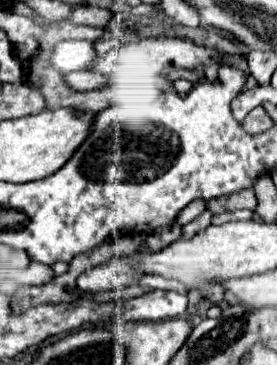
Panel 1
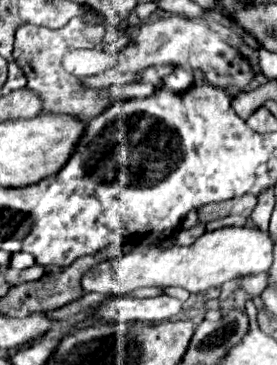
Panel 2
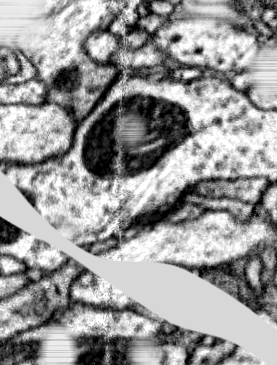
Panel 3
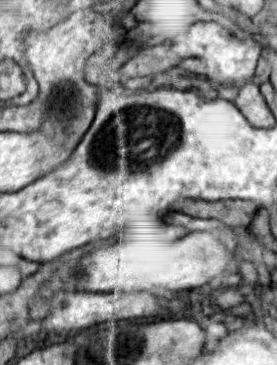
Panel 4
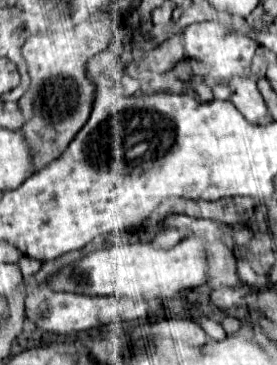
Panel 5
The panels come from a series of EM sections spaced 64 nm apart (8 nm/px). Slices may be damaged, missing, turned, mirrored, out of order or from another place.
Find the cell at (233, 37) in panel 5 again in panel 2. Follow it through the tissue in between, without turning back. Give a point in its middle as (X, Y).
(185, 42)

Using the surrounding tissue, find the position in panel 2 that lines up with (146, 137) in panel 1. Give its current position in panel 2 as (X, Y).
(146, 140)

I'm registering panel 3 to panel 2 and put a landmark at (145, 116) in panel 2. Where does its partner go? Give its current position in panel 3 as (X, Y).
(148, 104)

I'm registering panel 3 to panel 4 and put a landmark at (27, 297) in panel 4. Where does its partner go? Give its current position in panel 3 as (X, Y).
(20, 305)

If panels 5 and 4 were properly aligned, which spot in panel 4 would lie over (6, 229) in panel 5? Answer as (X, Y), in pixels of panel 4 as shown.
(0, 231)

